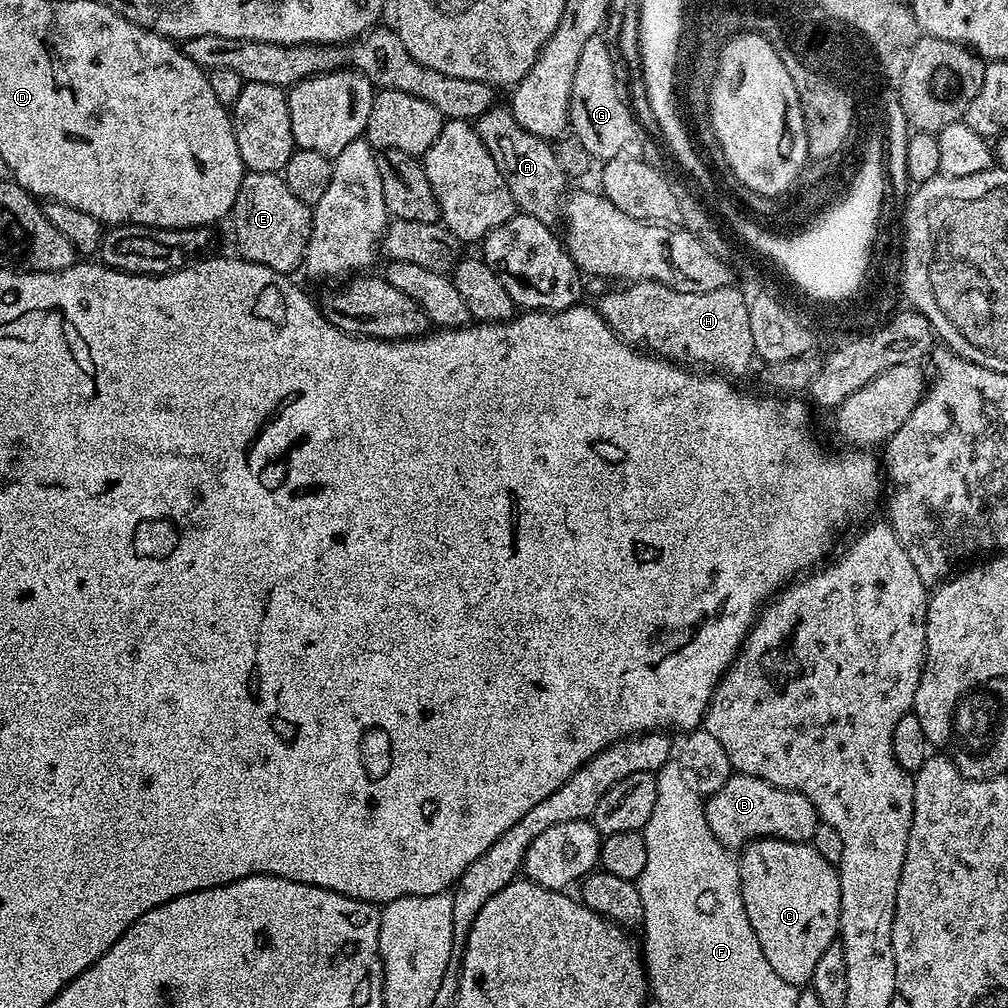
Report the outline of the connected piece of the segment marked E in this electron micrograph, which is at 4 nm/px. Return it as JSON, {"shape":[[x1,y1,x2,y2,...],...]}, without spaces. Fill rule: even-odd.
{"shape":[[245,171,230,213,231,220,239,259,285,274,295,273,295,268,303,265,312,229,312,208,294,198,281,173]]}

